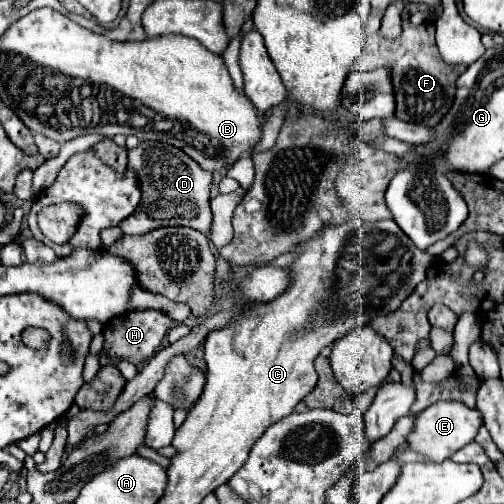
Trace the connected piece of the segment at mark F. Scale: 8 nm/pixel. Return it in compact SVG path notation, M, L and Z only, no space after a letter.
M402 19L402 33L396 39L386 39L380 33L368 37L368 45L364 51L364 59L358 59L352 69L356 71L374 71L378 67L386 67L390 71L394 99L396 99L396 117L408 123L434 127L444 113L448 113L454 97L454 85L466 65L448 65L442 61L436 41L434 41L434 25L420 23L418 27L410 23L410 19Z

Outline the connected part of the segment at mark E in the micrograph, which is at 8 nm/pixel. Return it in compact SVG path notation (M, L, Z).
M438 401L416 415L414 427L406 435L406 447L424 455L432 463L440 463L448 459L452 453L456 453L456 449L460 449L462 445L474 441L480 425L482 417L480 413L476 413L476 409L468 409L466 405L456 401Z

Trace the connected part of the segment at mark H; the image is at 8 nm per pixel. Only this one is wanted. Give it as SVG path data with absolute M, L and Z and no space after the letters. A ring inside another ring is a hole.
M144 309L144 311L128 311L104 325L104 353L110 363L128 361L128 363L142 363L148 361L162 345L164 337L168 335L172 327L172 319L164 311L156 309Z

